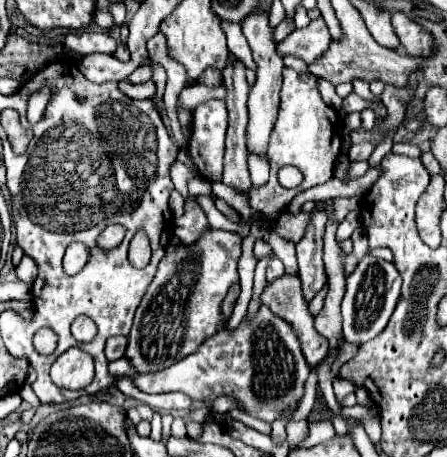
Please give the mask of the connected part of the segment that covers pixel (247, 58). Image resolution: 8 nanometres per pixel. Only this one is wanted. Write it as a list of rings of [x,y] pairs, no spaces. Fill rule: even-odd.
[[[221,22],[221,26],[223,26],[223,28],[229,28],[229,32],[225,32],[229,50],[231,50],[233,54],[237,54],[237,58],[241,58],[241,62],[243,62],[247,68],[255,70],[253,58],[251,58],[251,50],[249,50],[249,44],[247,44],[243,32],[241,32],[241,26],[235,24],[235,22]]]

